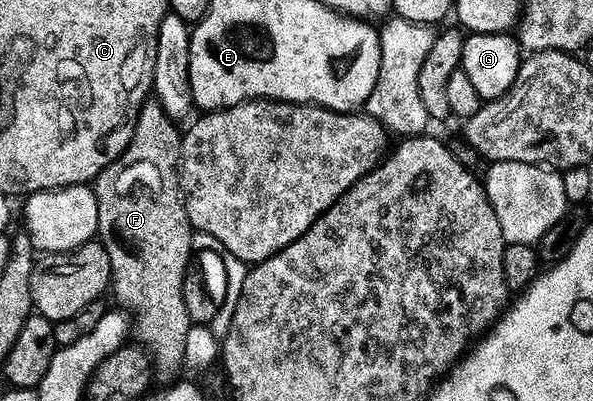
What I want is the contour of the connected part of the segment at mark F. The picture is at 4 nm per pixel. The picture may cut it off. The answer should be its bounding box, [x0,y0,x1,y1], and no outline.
[93,96,193,379]

